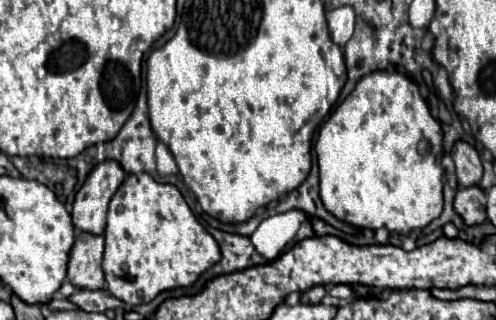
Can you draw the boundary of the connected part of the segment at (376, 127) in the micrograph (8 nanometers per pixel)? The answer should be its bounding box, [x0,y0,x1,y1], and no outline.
[314,71,443,235]

